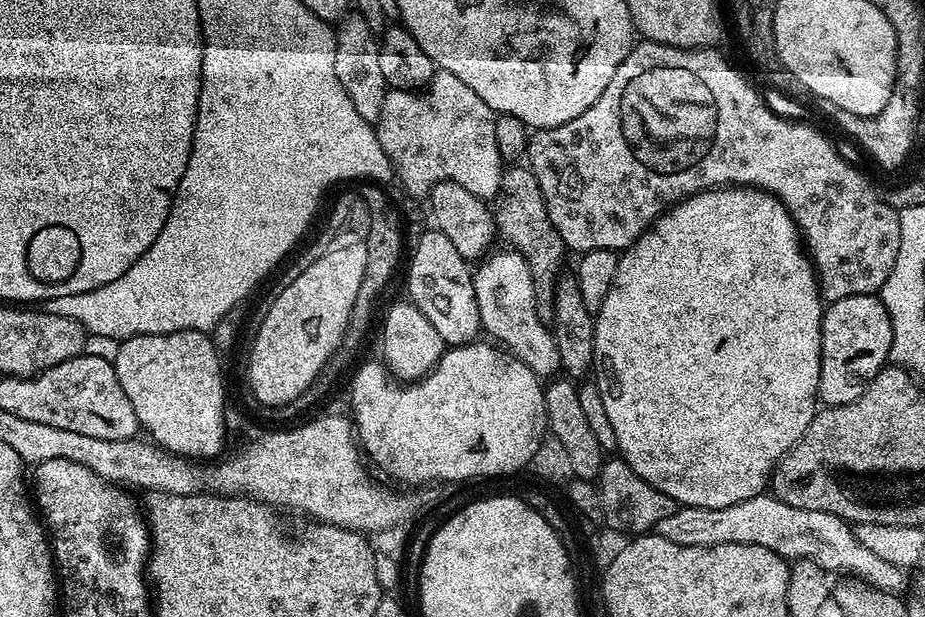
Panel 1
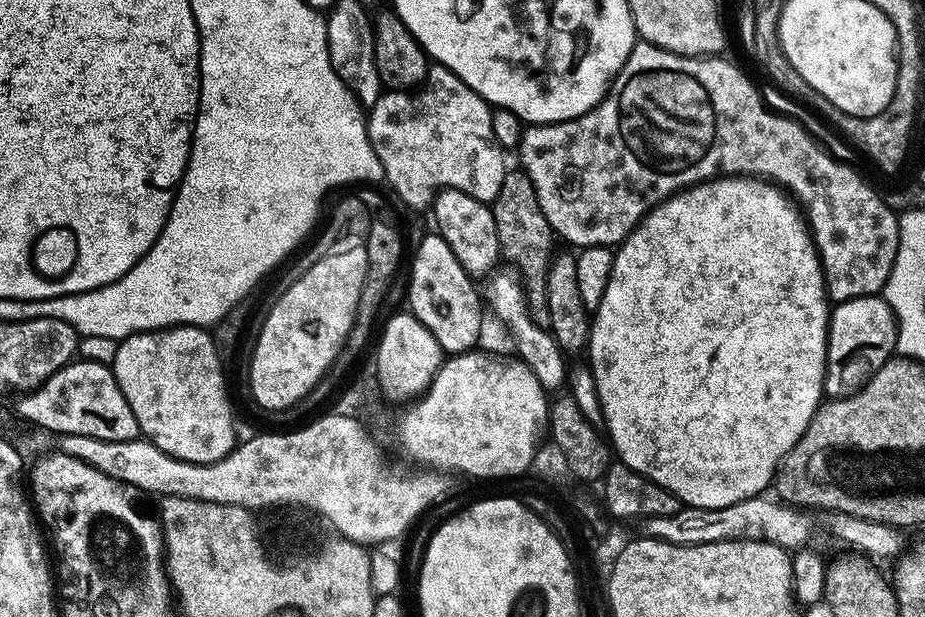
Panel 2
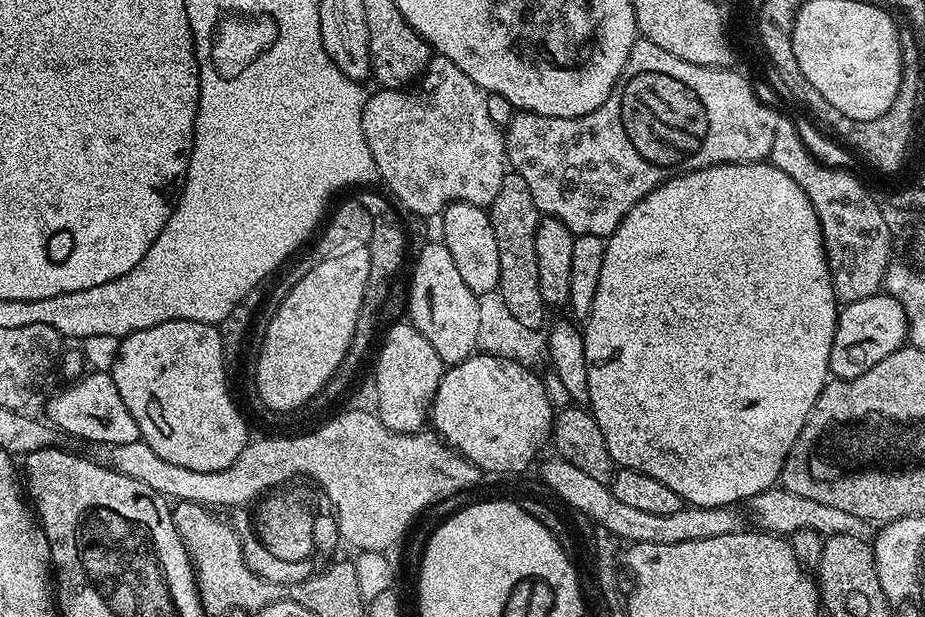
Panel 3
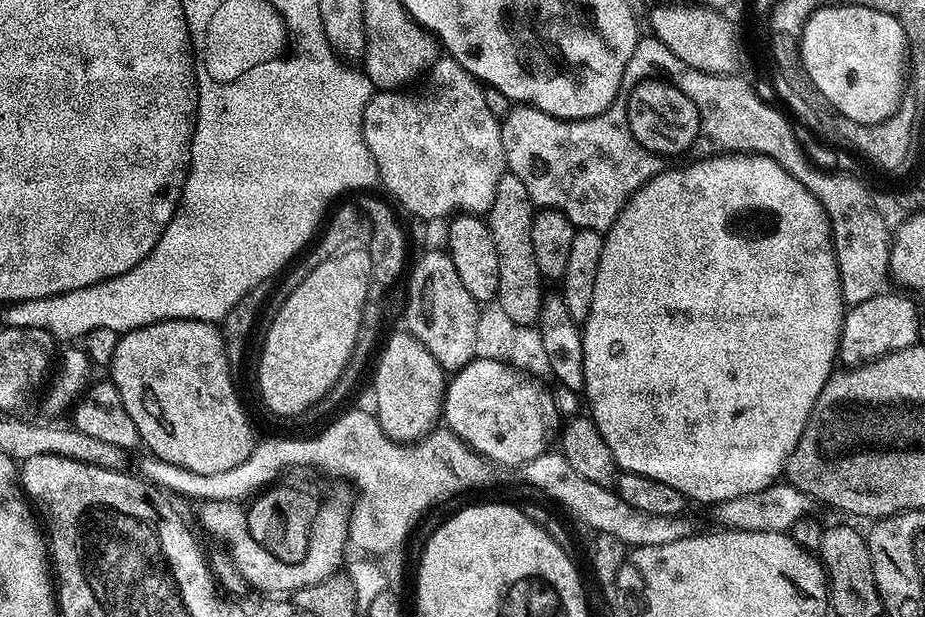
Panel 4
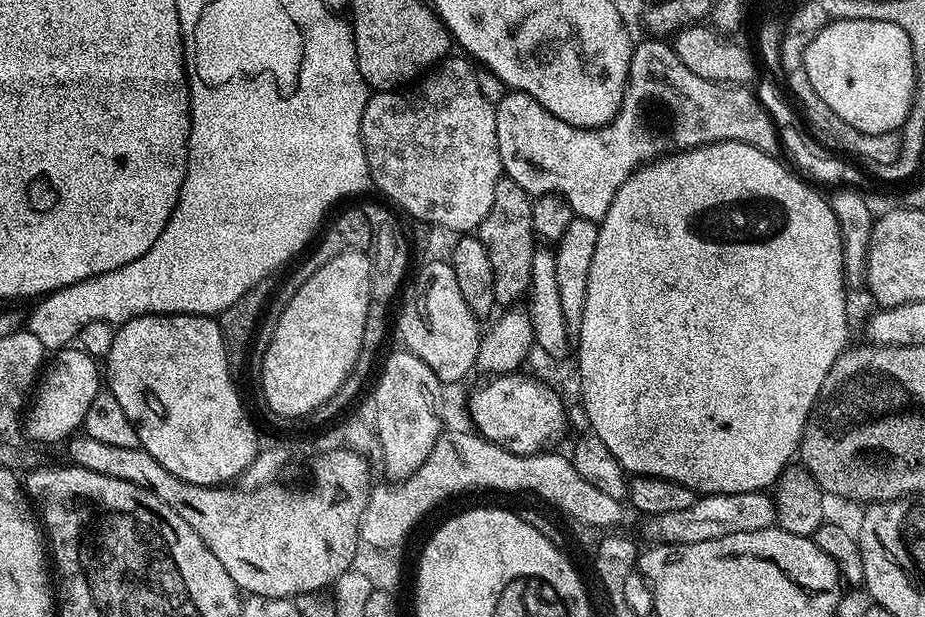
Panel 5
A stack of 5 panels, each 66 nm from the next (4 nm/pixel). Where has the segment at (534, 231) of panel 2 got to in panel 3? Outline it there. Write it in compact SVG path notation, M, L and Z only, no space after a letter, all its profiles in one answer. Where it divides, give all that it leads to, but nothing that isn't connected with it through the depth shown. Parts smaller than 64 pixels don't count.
M505 171L502 186L490 206L490 215L501 263L498 291L515 322L531 329L543 329L546 305L538 286L538 254L534 252L534 234L542 213L536 209L534 194L530 194L530 186L526 186L522 174Z

